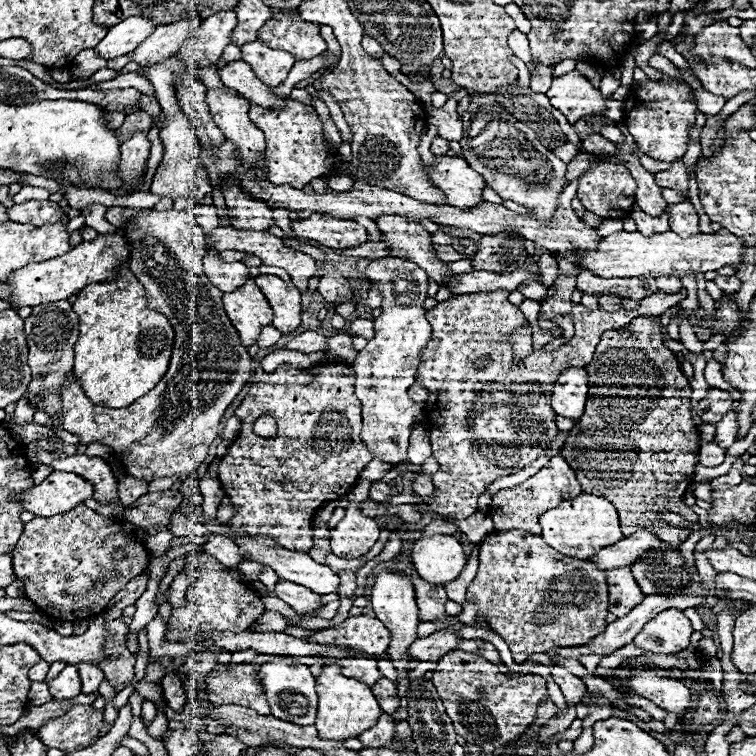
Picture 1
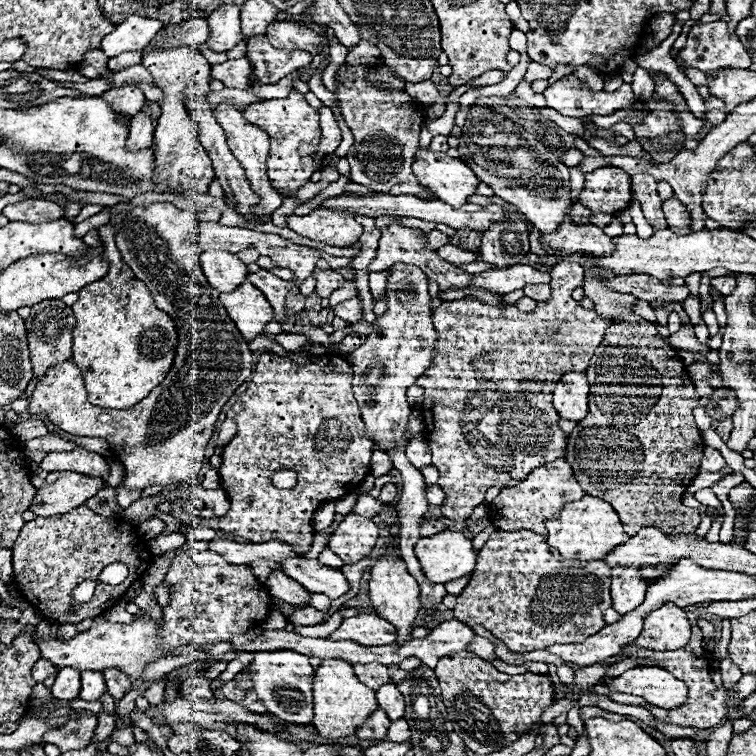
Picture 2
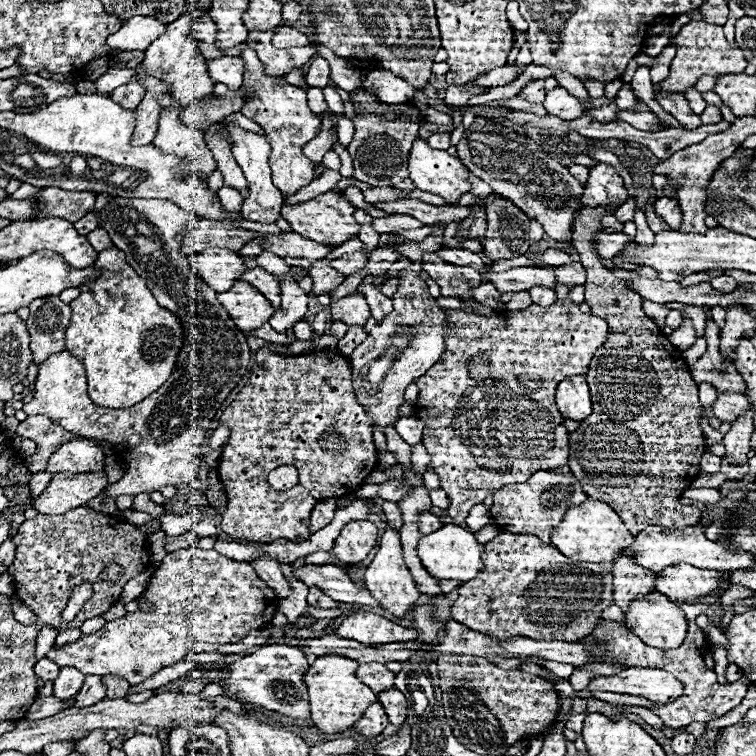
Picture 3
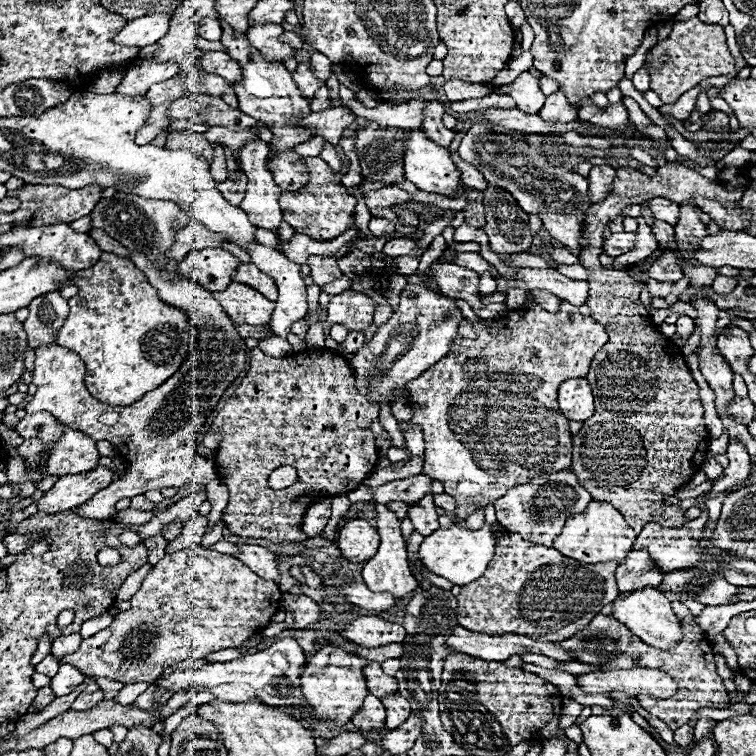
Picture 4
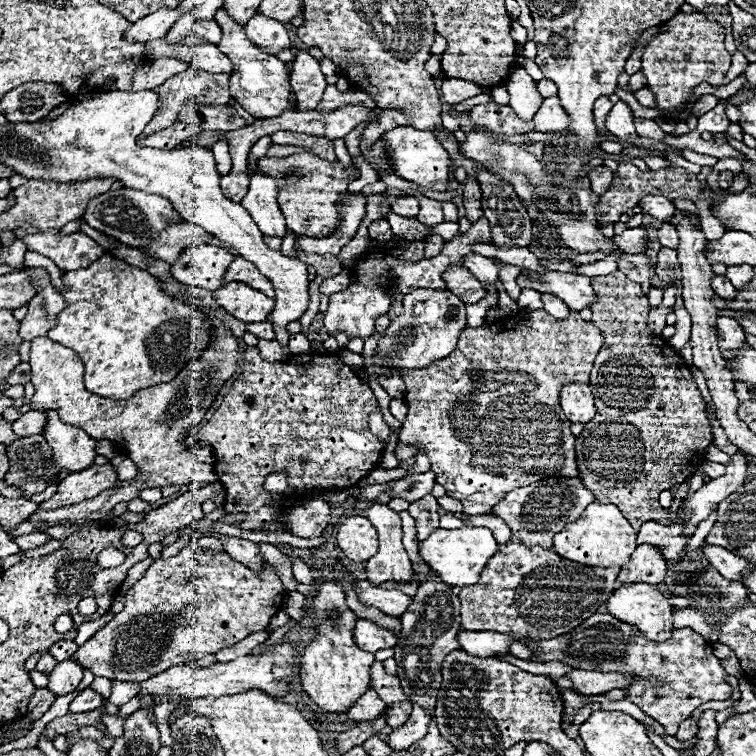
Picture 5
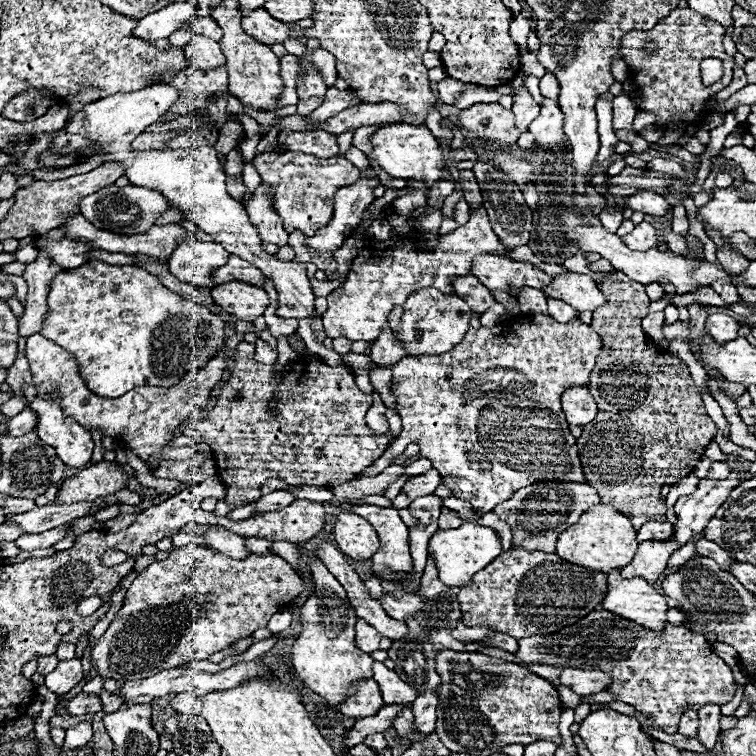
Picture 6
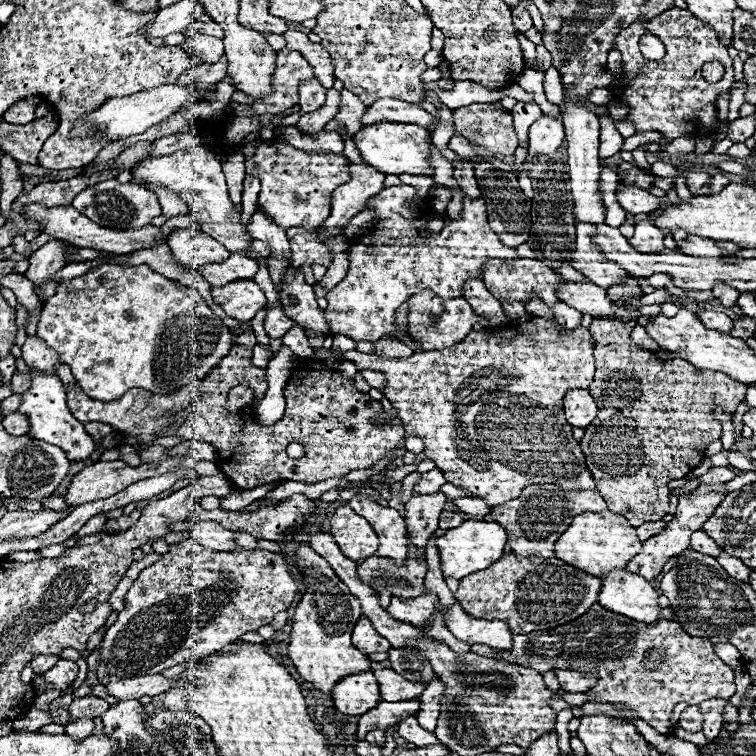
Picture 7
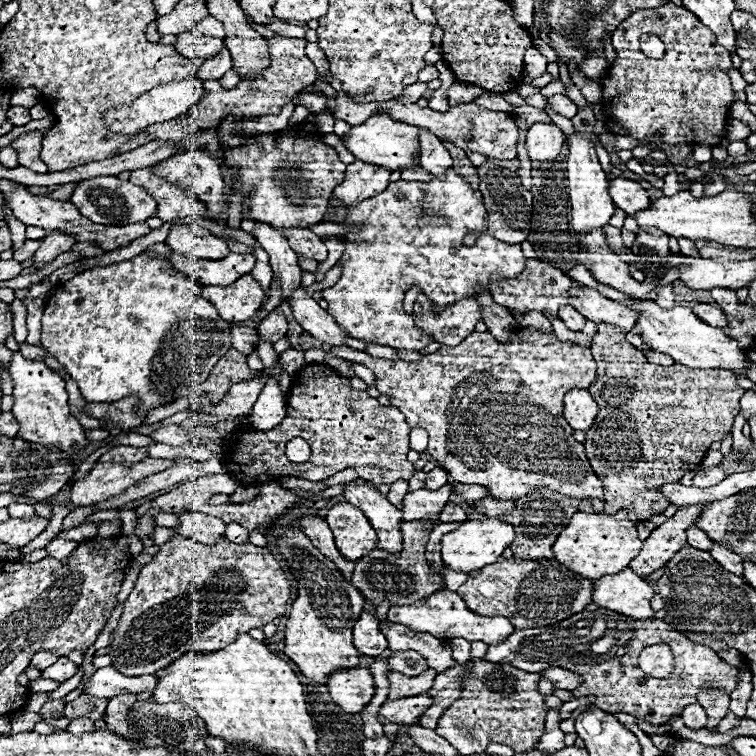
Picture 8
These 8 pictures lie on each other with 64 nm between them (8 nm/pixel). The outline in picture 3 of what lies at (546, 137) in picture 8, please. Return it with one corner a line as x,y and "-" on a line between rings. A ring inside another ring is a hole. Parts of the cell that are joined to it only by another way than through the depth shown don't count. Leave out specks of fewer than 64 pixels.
560,86
546,94
544,108
550,116
558,116
562,120
576,120
584,112
584,106
580,104
580,100
574,98
572,94
568,94
568,90
564,90

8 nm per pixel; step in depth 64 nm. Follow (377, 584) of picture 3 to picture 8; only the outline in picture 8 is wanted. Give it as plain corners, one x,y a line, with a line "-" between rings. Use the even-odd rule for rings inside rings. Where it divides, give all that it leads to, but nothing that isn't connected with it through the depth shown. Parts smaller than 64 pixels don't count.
348,482
344,484
342,496
352,502
356,508
364,512
364,516
372,522
374,530
378,532
378,546
382,550
392,550
394,554
400,552
400,510
388,502
386,494
382,494
374,484
358,484

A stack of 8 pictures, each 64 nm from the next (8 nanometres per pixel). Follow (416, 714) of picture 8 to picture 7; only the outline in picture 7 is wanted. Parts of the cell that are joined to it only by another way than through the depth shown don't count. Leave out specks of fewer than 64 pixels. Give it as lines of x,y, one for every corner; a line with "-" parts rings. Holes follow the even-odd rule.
420,698
416,700
400,700
400,702
380,702
374,710
370,710
366,716
360,716
358,724
358,740
362,740
364,732
370,728
382,728
396,726
400,720
406,720
406,716
416,716
416,710
420,708

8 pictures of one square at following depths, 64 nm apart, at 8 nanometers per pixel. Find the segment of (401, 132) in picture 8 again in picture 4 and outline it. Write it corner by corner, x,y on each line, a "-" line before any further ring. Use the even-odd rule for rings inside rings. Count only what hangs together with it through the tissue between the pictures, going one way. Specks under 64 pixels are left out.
412,130
404,142
404,178
424,192
450,196
460,188
460,170
450,158
448,148
434,144
422,130

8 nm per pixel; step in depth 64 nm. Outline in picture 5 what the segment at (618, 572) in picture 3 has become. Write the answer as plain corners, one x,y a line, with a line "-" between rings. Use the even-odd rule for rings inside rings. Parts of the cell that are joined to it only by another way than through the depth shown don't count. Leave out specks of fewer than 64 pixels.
640,544
634,554
630,564
620,568
618,582
628,584
628,582
648,582
648,584
660,584
666,576
666,560
664,554
652,546
652,544

